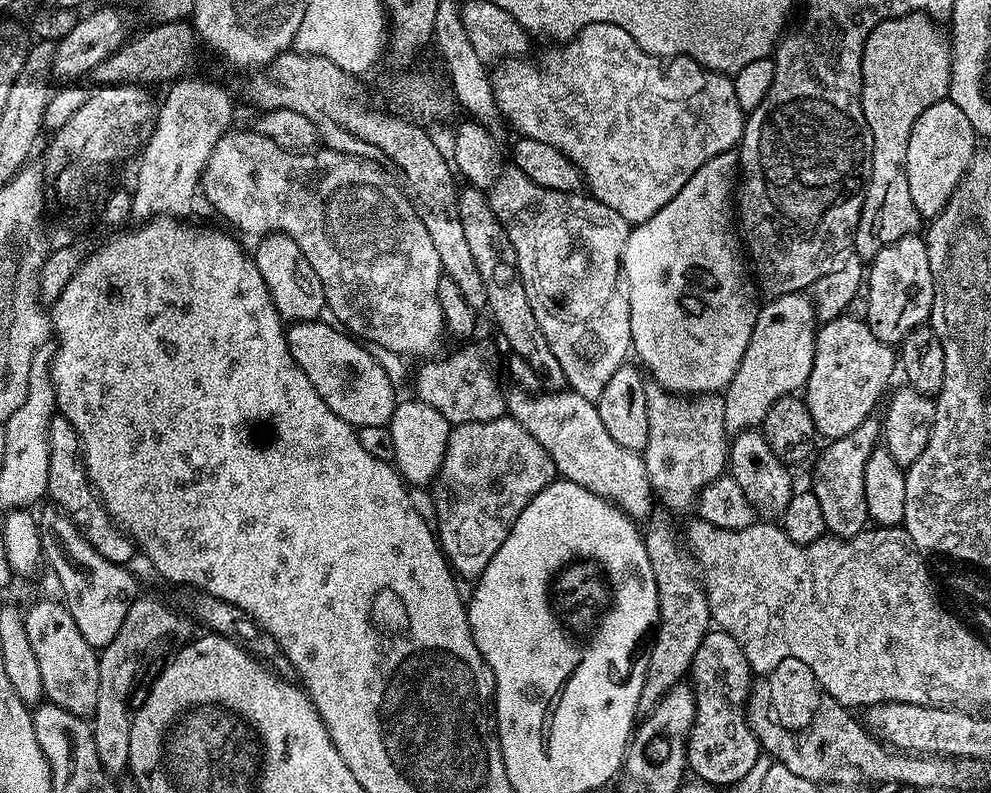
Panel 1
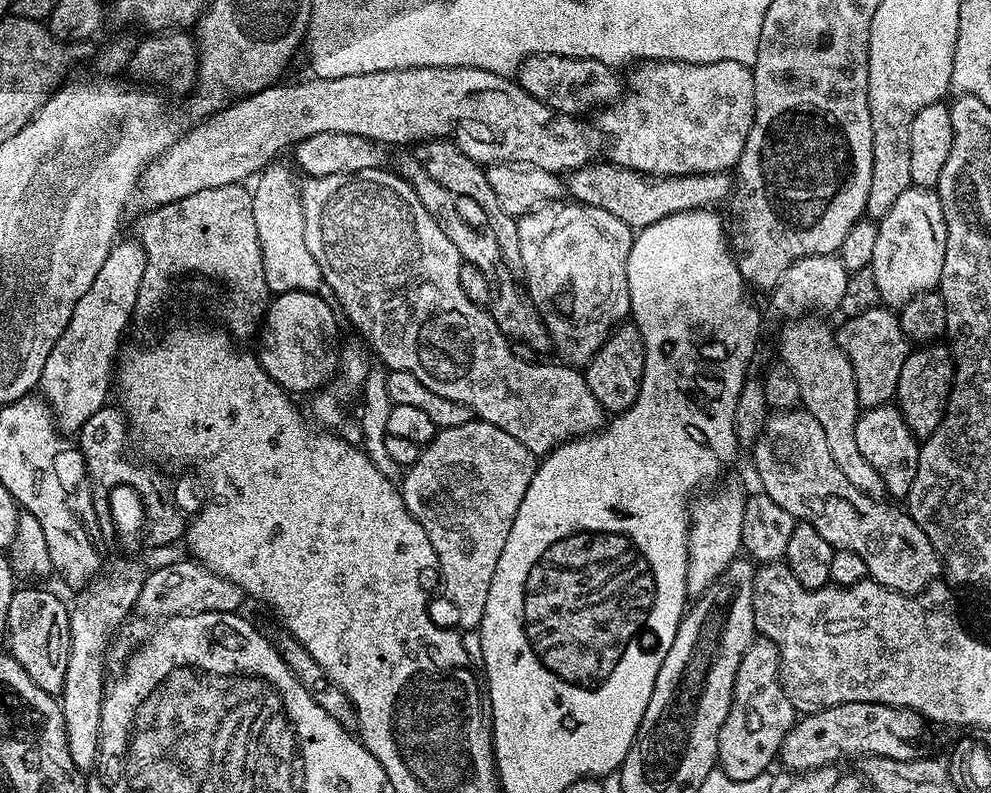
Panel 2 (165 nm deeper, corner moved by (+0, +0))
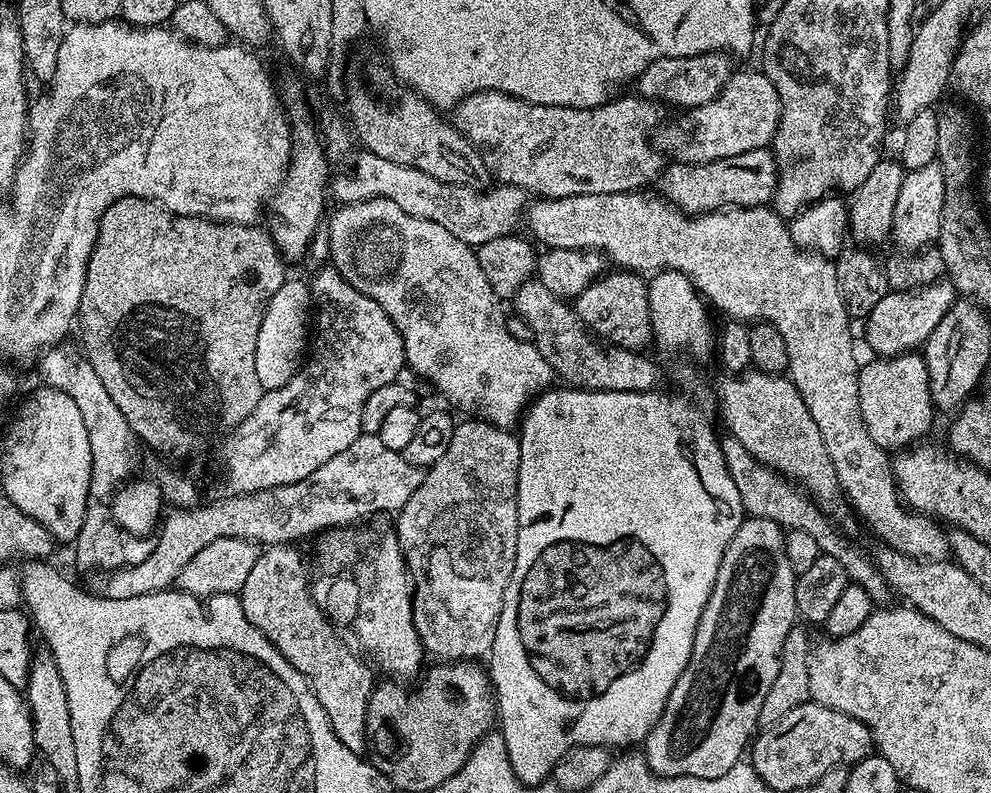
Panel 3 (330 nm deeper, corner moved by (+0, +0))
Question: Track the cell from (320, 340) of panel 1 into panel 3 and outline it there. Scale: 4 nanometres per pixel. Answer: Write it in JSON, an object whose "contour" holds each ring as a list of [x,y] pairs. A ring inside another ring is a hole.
{"contour":[[[285,279],[284,284],[278,286],[278,294],[270,298],[262,318],[262,330],[258,330],[258,346],[254,354],[254,370],[258,370],[258,382],[264,389],[286,386],[286,382],[290,382],[299,370],[310,340],[310,313],[313,308],[312,290],[305,281],[303,284],[300,280]]]}

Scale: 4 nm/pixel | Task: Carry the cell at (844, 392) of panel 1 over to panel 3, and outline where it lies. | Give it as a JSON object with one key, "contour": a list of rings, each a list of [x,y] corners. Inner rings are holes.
{"contour":[[[941,278],[934,284],[927,284],[921,288],[915,288],[912,292],[884,293],[882,302],[870,310],[870,314],[863,321],[864,340],[873,348],[875,355],[880,358],[900,356],[903,352],[919,349],[926,342],[930,330],[942,322],[946,310],[956,303],[958,293],[951,280]]]}

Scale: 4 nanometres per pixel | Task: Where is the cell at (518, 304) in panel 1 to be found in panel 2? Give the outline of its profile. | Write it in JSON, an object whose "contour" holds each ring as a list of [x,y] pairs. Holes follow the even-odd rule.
{"contour":[[[426,140],[417,143],[414,155],[416,161],[422,166],[422,170],[426,170],[426,174],[430,174],[430,178],[434,178],[434,182],[446,186],[446,190],[450,190],[453,196],[461,201],[469,200],[470,203],[480,207],[481,214],[488,219],[487,231],[491,232],[494,242],[498,242],[498,250],[504,257],[504,264],[513,274],[519,273],[523,269],[524,263],[520,253],[522,245],[518,243],[517,217],[506,214],[506,210],[502,210],[502,206],[498,206],[498,198],[495,196],[494,190],[490,190],[487,171],[475,160],[462,154],[462,150],[458,150],[458,146],[451,140]]]}

